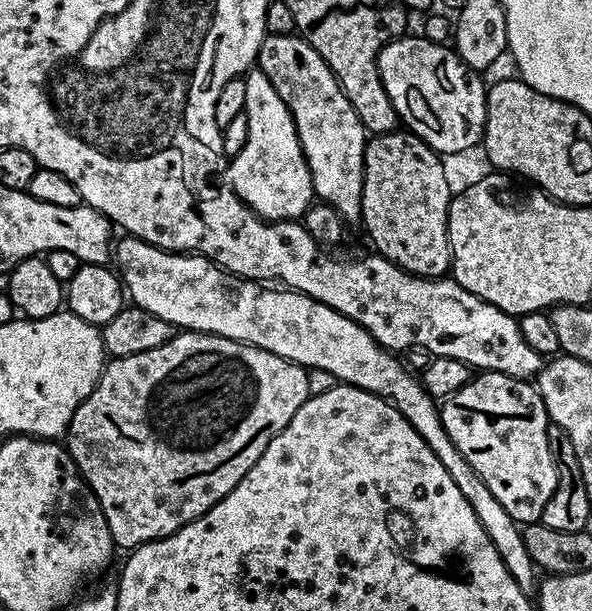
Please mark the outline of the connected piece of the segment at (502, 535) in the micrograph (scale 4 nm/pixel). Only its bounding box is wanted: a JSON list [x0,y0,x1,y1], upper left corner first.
[113,235,539,595]

